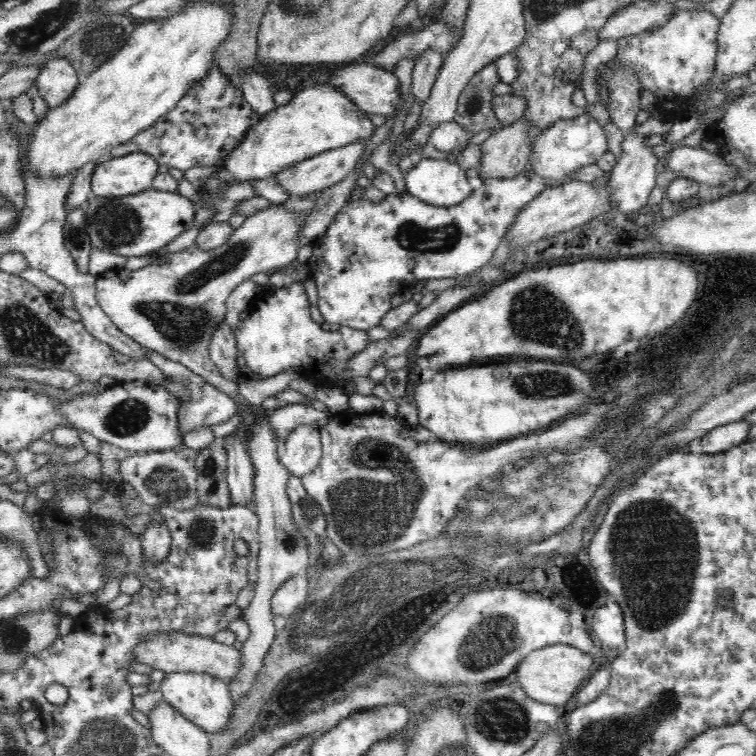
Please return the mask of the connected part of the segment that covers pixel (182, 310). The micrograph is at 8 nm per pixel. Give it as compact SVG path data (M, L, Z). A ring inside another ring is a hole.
M272 203L268 208L256 211L256 214L247 216L244 223L231 234L231 237L214 250L202 250L195 243L189 248L176 253L159 253L151 264L138 270L109 270L97 277L97 301L102 310L112 319L112 322L124 334L138 342L146 350L154 350L167 360L182 363L191 372L198 374L205 382L220 389L240 404L240 408L249 414L255 414L244 396L239 393L238 383L234 385L230 380L221 376L217 367L210 359L210 342L216 327L224 321L225 302L229 294L243 280L248 280L259 272L267 273L270 269L281 269L294 262L298 256L298 240L302 238L298 212L288 211L284 203Z

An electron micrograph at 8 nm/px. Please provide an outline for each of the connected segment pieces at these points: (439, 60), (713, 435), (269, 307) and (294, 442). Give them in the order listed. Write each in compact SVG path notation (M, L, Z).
M426 49L415 58L412 74L411 92L414 98L426 102L432 87L436 82L439 70L444 62L443 52L436 49Z
M742 419L710 430L700 441L703 452L716 454L716 452L724 452L730 447L746 442L751 426L752 424Z
M300 281L292 282L279 289L269 288L265 292L261 291L250 306L248 317L237 326L235 335L239 357L246 359L250 371L259 378L280 374L288 368L302 368L305 373L311 373L318 364L325 365L332 362L332 377L338 377L338 383L347 384L348 379L344 377L344 370L348 362L356 358L369 344L366 330L350 327L338 331L324 331L324 328L310 317L310 298L306 295L306 290Z
M300 425L292 428L284 440L285 451L279 461L298 478L310 474L319 465L323 455L318 426Z

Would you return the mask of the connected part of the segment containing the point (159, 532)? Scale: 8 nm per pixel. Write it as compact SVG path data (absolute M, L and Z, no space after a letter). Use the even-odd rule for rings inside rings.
M150 518L149 523L142 534L141 543L143 553L150 564L164 562L170 554L171 534L167 524Z

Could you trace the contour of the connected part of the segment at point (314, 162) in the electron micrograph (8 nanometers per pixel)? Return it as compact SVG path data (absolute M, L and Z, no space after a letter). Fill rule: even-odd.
M361 139L355 141L349 146L327 150L325 153L315 154L312 158L295 162L289 167L278 171L272 180L275 180L287 194L296 194L296 196L313 196L325 187L331 187L338 184L346 178L349 172L356 166L364 149L364 144L368 140Z

